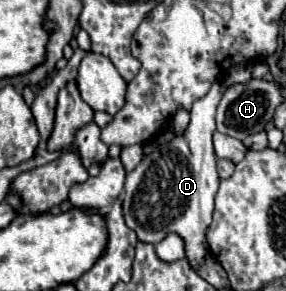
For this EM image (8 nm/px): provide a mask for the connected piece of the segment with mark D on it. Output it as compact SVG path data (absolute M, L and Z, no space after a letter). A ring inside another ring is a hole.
M213 83L211 91L203 99L197 99L193 103L191 123L189 123L189 129L183 133L183 137L177 135L171 145L145 157L131 173L127 173L127 179L125 179L125 193L123 193L125 223L137 233L139 241L145 241L145 243L155 243L155 239L163 239L167 233L179 233L185 239L187 259L193 269L197 269L199 263L203 263L203 255L207 253L205 229L207 229L207 223L211 223L213 199L215 199L215 191L219 187L217 159L215 159L211 135L215 133L215 109L217 109L221 97L223 97L223 85Z

